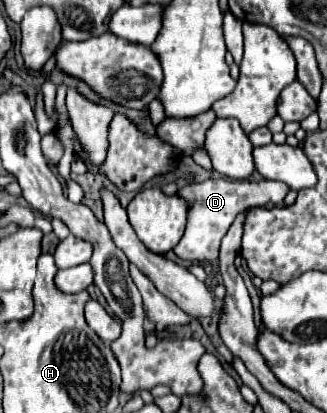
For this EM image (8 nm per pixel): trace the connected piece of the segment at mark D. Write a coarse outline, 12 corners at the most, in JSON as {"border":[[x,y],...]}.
{"border":[[205,180],[181,188],[189,222],[173,252],[217,258],[247,206],[281,204],[283,182]]}

